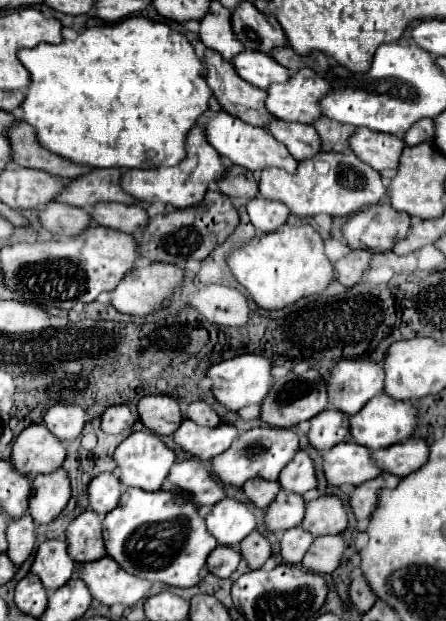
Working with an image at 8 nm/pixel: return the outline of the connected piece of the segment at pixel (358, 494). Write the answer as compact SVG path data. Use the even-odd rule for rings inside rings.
M381 473L381 477L375 477L359 487L355 487L355 491L351 493L349 501L351 501L351 507L357 515L357 521L359 525L367 525L373 511L377 509L379 505L379 497L377 493L381 489L395 489L399 485L399 477L397 475L391 475L391 473Z

